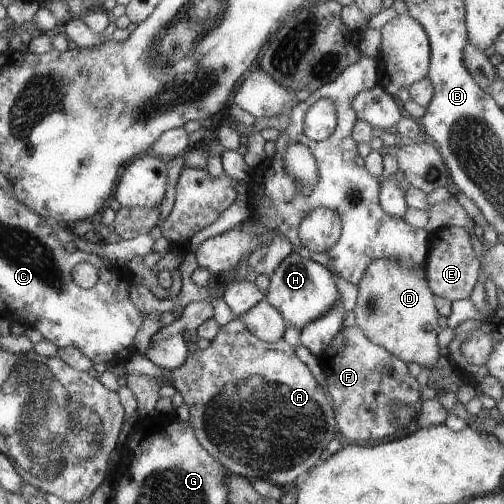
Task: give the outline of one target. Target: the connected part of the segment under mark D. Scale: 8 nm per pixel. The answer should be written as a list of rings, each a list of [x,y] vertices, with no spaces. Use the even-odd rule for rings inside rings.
[[[376,259],[370,263],[357,287],[357,303],[353,309],[355,325],[366,335],[366,338],[390,351],[390,354],[403,360],[407,365],[417,362],[422,367],[428,367],[428,372],[433,372],[431,370],[435,370],[433,366],[440,358],[437,336],[442,328],[438,325],[440,314],[435,305],[436,296],[428,286],[424,270],[416,269],[412,261]]]

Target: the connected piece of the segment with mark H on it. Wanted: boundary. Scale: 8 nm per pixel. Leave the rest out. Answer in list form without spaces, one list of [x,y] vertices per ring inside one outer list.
[[[293,252],[280,263],[274,274],[269,276],[269,287],[265,298],[268,304],[280,311],[287,325],[302,330],[309,322],[319,319],[338,303],[340,293],[336,288],[334,275],[325,266]]]

